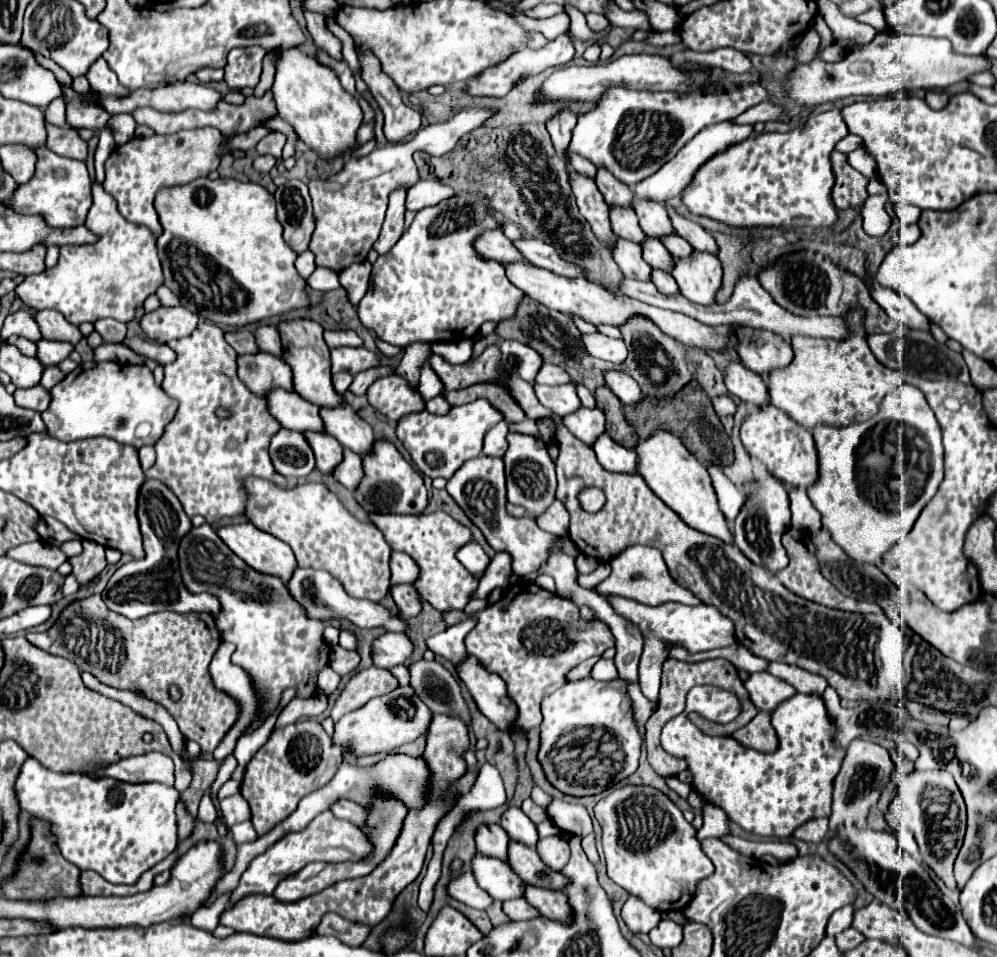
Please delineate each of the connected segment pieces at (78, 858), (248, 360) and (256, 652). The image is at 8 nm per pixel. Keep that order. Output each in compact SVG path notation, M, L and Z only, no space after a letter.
M28 758L16 780L20 808L34 818L46 820L58 840L60 852L80 870L94 870L112 884L134 884L146 870L156 866L176 850L176 788L160 782L128 784L112 778L92 778L86 774L60 774Z
M268 352L238 356L238 378L260 398L266 398L274 388L284 388L288 392L294 390L288 364Z
M202 524L198 528L192 528L178 544L178 564L180 574L190 592L208 592L220 600L220 612L216 618L216 626L222 634L222 640L232 642L236 646L236 652L232 654L232 664L240 664L248 676L252 676L252 684L256 684L256 692L260 692L258 700L258 714L252 720L252 724L246 728L246 734L252 734L256 728L264 724L268 716L272 716L280 704L280 698L284 690L294 688L298 698L312 698L316 694L316 676L320 672L320 650L324 644L322 632L324 622L312 620L308 614L304 614L304 608L292 600L292 594L288 592L288 586L278 576L268 576L262 572L256 572L254 568L248 568L212 530L210 524Z

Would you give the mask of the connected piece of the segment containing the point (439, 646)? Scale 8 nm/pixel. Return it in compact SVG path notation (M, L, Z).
M472 620L454 624L454 626L446 628L444 632L428 638L426 644L428 644L428 648L430 648L434 654L444 656L444 658L450 660L454 666L458 666L458 664L462 664L462 662L466 660L464 636L466 636L472 628L474 628L474 622L472 622Z

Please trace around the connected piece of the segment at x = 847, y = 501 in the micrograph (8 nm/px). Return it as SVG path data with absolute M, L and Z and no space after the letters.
M900 384L884 396L880 412L870 420L846 428L816 426L812 434L818 448L820 470L816 484L808 488L808 498L822 514L822 528L830 532L832 540L836 540L852 560L878 566L892 546L896 546L896 558L906 556L906 538L944 476L942 432L924 394L910 384Z

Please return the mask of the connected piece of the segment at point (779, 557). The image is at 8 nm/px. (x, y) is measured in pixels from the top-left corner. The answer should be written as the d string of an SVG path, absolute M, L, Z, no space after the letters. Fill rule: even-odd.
M776 478L760 480L752 484L754 492L748 496L748 502L740 510L734 520L734 542L742 550L742 554L758 566L768 568L768 572L776 574L788 566L788 556L782 546L782 534L790 528L790 512L788 512L788 492L784 484Z

